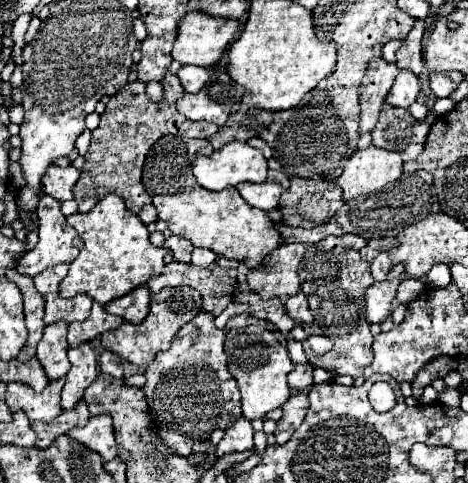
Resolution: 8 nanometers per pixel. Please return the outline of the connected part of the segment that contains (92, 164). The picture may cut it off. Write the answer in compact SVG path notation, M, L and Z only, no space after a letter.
M167 72L161 80L163 84L163 98L153 102L145 96L147 84L141 80L127 82L117 94L113 94L107 102L105 114L101 114L99 128L91 132L91 146L85 154L85 164L81 168L81 176L73 186L75 200L79 204L79 212L89 212L101 198L107 194L117 194L125 200L127 208L133 214L151 202L151 196L143 188L141 182L141 168L149 148L165 134L177 136L201 136L211 138L217 132L215 124L207 122L191 122L183 114L177 112L175 102L185 94L179 78L173 72Z

